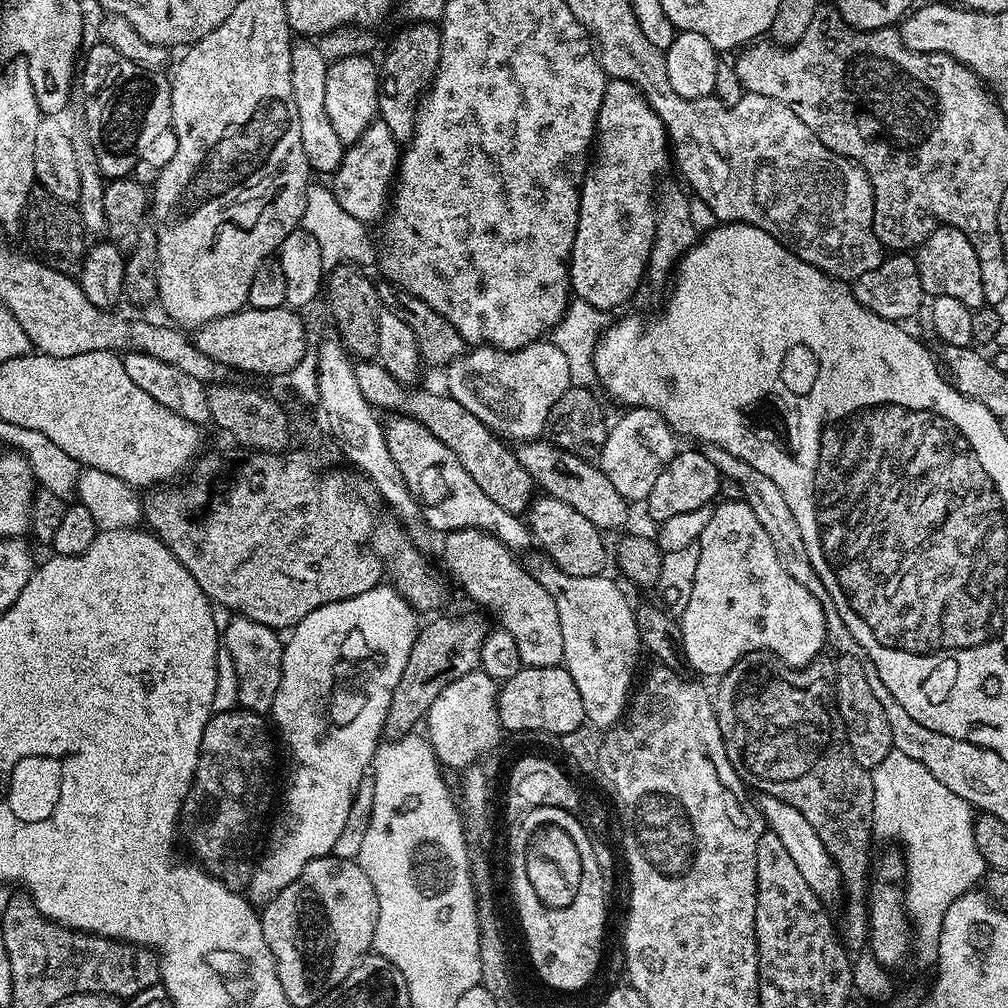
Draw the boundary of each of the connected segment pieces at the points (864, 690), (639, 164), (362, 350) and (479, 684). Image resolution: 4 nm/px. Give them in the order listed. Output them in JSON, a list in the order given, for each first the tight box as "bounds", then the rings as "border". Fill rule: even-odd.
[{"bounds":[836,655,894,769],"border":[[[837,655],[836,666],[836,705],[840,708],[840,717],[848,735],[848,745],[854,754],[854,762],[866,769],[873,769],[894,749],[890,722],[886,718],[886,710],[882,710],[882,702],[874,695],[870,681],[866,678],[866,670],[862,662],[853,656]]]},{"bounds":[568,79,670,310],"border":[[[609,79],[604,97],[602,98],[602,106],[598,114],[598,122],[596,123],[596,138],[594,141],[594,155],[591,157],[588,172],[584,175],[584,181],[580,187],[580,205],[578,206],[578,230],[574,234],[574,246],[572,247],[572,256],[568,260],[568,282],[571,291],[574,293],[575,299],[590,302],[590,306],[602,308],[605,310],[613,310],[612,308],[620,308],[632,295],[636,292],[640,280],[645,279],[646,269],[648,267],[648,255],[652,249],[652,243],[656,237],[656,206],[658,203],[658,188],[656,192],[656,183],[660,180],[660,175],[670,168],[670,141],[668,132],[664,129],[664,123],[658,118],[658,114],[654,114],[654,110],[648,105],[645,96],[636,89],[635,84],[626,82],[625,80]]]},{"bounds":[326,262,382,362],"border":[[[349,262],[339,264],[326,276],[328,312],[336,323],[335,335],[342,341],[345,352],[360,362],[373,359],[378,346],[378,318],[382,311],[376,284],[364,272],[367,271],[363,267]]]},{"bounds":[426,670,502,770],"border":[[[477,670],[450,682],[438,698],[428,707],[426,739],[431,744],[436,759],[447,769],[463,770],[475,765],[479,756],[484,756],[502,737],[500,719],[498,718],[497,681],[482,670]]]}]

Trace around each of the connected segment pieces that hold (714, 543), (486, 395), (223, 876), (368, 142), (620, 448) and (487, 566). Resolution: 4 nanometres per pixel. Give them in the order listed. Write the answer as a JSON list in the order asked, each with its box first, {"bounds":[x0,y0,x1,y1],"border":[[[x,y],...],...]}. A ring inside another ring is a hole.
[{"bounds":[678,501,828,678],"border":[[[730,501],[717,503],[712,508],[706,530],[702,530],[698,545],[698,570],[695,571],[690,602],[678,616],[687,667],[704,676],[719,678],[751,652],[771,654],[779,663],[787,664],[790,668],[805,668],[823,653],[820,651],[828,644],[828,631],[822,606],[818,606],[814,594],[810,594],[802,582],[790,578],[790,570],[782,566],[782,558],[778,550],[774,550],[774,542],[770,542],[762,522],[758,522],[758,517],[748,504]]]},{"bounds":[446,338,573,442],"border":[[[548,338],[535,340],[533,344],[527,344],[513,352],[491,346],[476,346],[447,365],[446,372],[448,372],[447,395],[462,402],[462,406],[466,406],[466,410],[470,410],[474,418],[478,418],[493,432],[512,442],[543,437],[544,428],[540,424],[546,423],[547,420],[549,423],[554,402],[558,402],[558,398],[562,398],[562,394],[566,394],[566,390],[573,387],[570,365],[566,363],[562,350],[558,350],[558,346],[554,346]]]},{"bounds":[178,706,273,890],"border":[[[237,706],[211,716],[202,738],[200,761],[192,779],[192,788],[180,808],[178,828],[182,833],[182,840],[192,847],[193,854],[197,856],[195,859],[222,883],[240,890],[247,889],[252,880],[252,851],[256,848],[256,835],[259,834],[260,827],[264,824],[264,815],[272,804],[271,735],[273,733],[270,731],[269,721],[258,712],[248,712]]]},{"bounds":[330,118,401,226],"border":[[[377,118],[370,126],[366,126],[366,130],[362,130],[359,138],[345,147],[344,157],[338,170],[331,173],[330,187],[334,198],[338,198],[338,206],[342,206],[342,210],[346,210],[346,214],[358,218],[366,226],[371,225],[371,220],[378,219],[377,221],[379,221],[390,208],[390,197],[393,195],[394,185],[400,170],[401,151],[401,145],[394,138],[394,134],[390,134],[390,126],[386,126],[386,122]]]},{"bounds":[598,408,678,502],"border":[[[628,408],[625,416],[616,420],[612,429],[607,429],[600,445],[598,466],[610,478],[614,490],[622,494],[622,498],[629,502],[647,501],[650,489],[658,474],[666,470],[666,466],[678,451],[678,437],[672,431],[666,418],[658,410],[653,408]]]},{"bounds":[444,528,563,668],"border":[[[463,528],[457,532],[447,533],[444,540],[444,564],[448,572],[460,583],[460,588],[468,596],[473,596],[484,608],[489,608],[497,616],[499,627],[514,636],[518,645],[521,665],[530,668],[554,668],[563,665],[562,622],[558,618],[556,598],[539,586],[531,586],[520,596],[520,568],[512,560],[504,560],[506,549],[497,536],[492,536],[483,528]]]}]

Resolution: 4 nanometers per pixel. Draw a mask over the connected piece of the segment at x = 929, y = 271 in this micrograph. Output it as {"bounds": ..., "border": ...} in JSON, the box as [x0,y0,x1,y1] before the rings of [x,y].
{"bounds":[914,226,985,310],"border":[[[938,226],[934,232],[921,239],[920,247],[915,249],[914,259],[918,266],[918,278],[922,278],[922,286],[929,297],[945,295],[958,298],[971,310],[985,307],[984,291],[982,290],[982,266],[978,262],[978,254],[962,234],[962,230]]]}

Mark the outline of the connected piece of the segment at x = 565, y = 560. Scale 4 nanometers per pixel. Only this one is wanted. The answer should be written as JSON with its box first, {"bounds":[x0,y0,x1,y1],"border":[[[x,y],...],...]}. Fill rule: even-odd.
{"bounds":[526,494,610,578],"border":[[[542,494],[535,497],[529,505],[526,516],[529,528],[532,531],[532,539],[537,545],[541,544],[543,553],[552,559],[561,572],[565,572],[569,578],[577,576],[599,576],[605,571],[604,563],[609,563],[610,552],[604,549],[605,533],[596,528],[584,514],[578,512],[561,499],[555,499],[550,495]]]}

